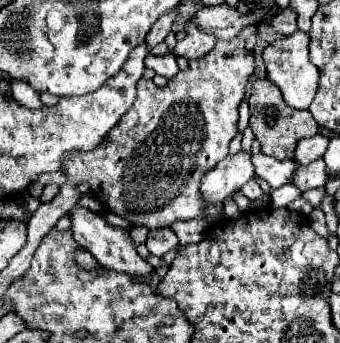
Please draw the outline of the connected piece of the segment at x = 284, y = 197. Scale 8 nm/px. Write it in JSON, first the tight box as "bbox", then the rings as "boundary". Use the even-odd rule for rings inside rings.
{"bbox":[271,184,301,208],"boundary":[[[285,184],[277,190],[271,190],[271,206],[275,208],[285,208],[289,206],[293,200],[297,200],[301,196],[301,190],[293,184]]]}

